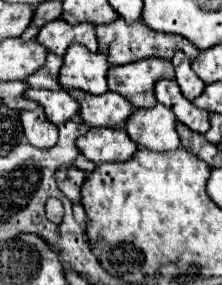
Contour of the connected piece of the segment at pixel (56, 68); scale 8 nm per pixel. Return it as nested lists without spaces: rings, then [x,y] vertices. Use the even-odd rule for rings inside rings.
[[[48,53],[46,65],[42,69],[38,69],[32,77],[28,77],[28,85],[32,89],[62,89],[58,83],[58,73],[62,67],[62,57]]]

